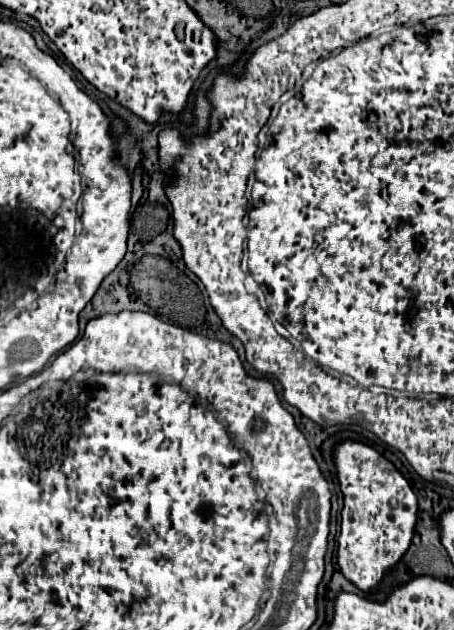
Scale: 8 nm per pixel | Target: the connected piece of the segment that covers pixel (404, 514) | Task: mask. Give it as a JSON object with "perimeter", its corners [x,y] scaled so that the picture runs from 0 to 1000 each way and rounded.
{"perimeter":[[[756,702],[738,714],[738,740],[760,787],[747,848],[747,898],[764,921],[800,940],[830,940],[844,914],[870,905],[914,848],[919,787],[879,746],[795,702]]]}

